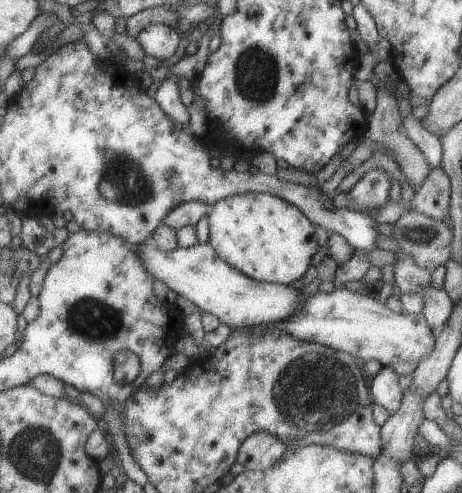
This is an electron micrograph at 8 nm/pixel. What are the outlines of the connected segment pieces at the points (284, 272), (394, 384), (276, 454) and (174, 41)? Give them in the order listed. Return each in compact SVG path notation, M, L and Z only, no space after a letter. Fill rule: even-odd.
M245 193L238 194L235 196L225 197L223 200L218 200L213 206L212 210L208 214L208 220L210 222L210 240L209 244L214 248L216 254L221 260L224 260L229 266L232 266L234 269L237 269L239 272L242 272L245 276L252 278L256 281L276 283L280 285L289 285L292 282L296 283L301 280L302 277L306 274L308 269L312 264L312 257L318 252L318 236L316 234L317 226L314 225L305 215L300 208L290 204L282 198L274 197L270 194L265 193Z
M384 366L372 378L370 392L376 404L383 406L389 416L396 414L402 406L403 390L398 381L399 370L393 366Z
M254 432L242 440L236 461L245 470L268 470L276 466L288 450L286 442L268 432Z
M148 24L136 39L146 54L164 60L174 56L181 35L166 24Z

